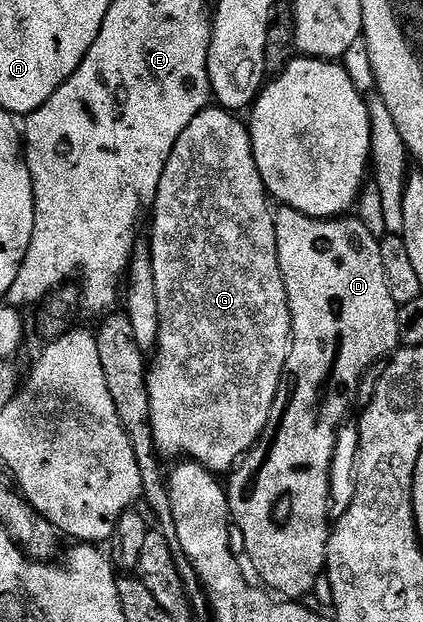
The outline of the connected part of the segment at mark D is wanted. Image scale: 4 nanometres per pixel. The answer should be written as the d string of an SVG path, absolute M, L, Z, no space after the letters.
M280 207L278 211L275 212L275 229L277 230L277 254L279 255L279 265L281 266L281 274L285 278L285 294L289 298L289 310L291 311L291 353L287 355L287 371L285 373L285 382L279 387L279 393L275 399L275 408L271 411L271 417L267 423L266 430L263 431L263 436L255 444L255 447L239 461L237 467L230 473L229 479L231 479L231 484L226 485L227 490L227 500L231 503L231 518L234 527L243 535L243 544L247 547L247 552L251 555L251 560L253 563L259 567L259 576L264 585L272 593L278 594L280 592L280 597L283 598L303 598L303 595L314 593L315 583L317 582L319 576L324 575L325 569L327 567L327 543L331 537L331 528L329 527L329 520L327 524L327 511L331 508L331 463L335 460L335 447L339 444L339 427L343 424L343 419L347 416L347 411L351 408L351 403L359 396L359 383L363 380L363 375L367 372L367 367L370 364L375 364L378 360L386 361L388 357L392 355L400 347L399 343L399 310L400 305L393 302L393 294L389 294L389 282L385 282L385 266L381 266L381 250L379 249L379 240L377 236L374 236L365 225L359 220L347 220L351 218L332 218L330 220L315 220L311 216L306 216L301 214L297 210L292 208Z

